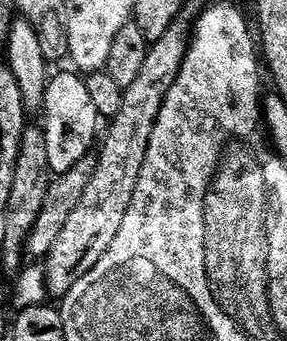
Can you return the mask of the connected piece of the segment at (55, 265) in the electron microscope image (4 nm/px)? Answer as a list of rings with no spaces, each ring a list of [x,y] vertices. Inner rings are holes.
[[[187,19],[175,20],[171,29],[148,48],[139,77],[124,90],[123,105],[108,124],[109,132],[106,135],[104,132],[95,173],[87,189],[83,189],[75,213],[71,213],[67,225],[63,225],[63,233],[59,233],[55,245],[51,245],[51,253],[44,260],[45,285],[50,296],[63,297],[75,281],[87,277],[87,273],[99,265],[99,257],[111,249],[111,241],[119,237],[119,225],[123,225],[123,217],[127,217],[127,209],[131,209],[131,197],[135,197],[135,185],[139,185],[139,173],[143,173],[143,161],[147,157],[147,145],[151,145],[151,133],[155,133],[155,121],[189,51],[191,23]]]

